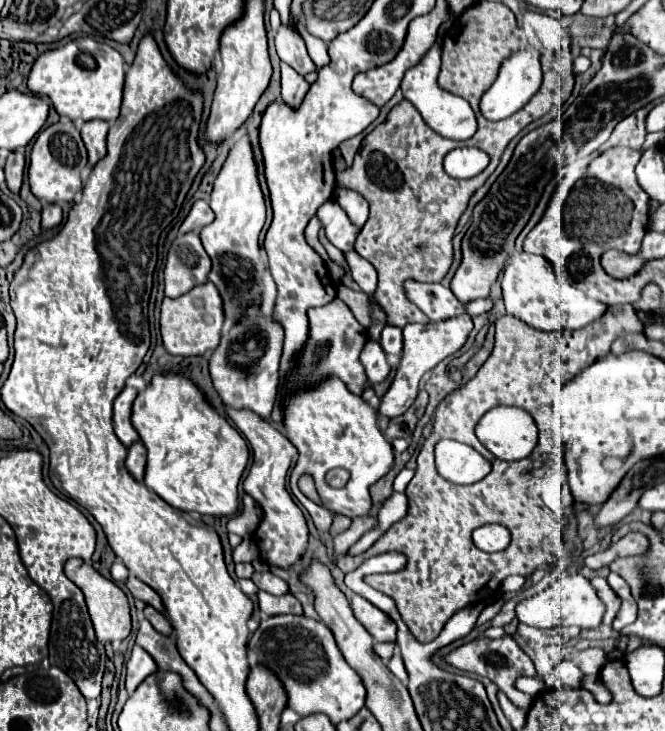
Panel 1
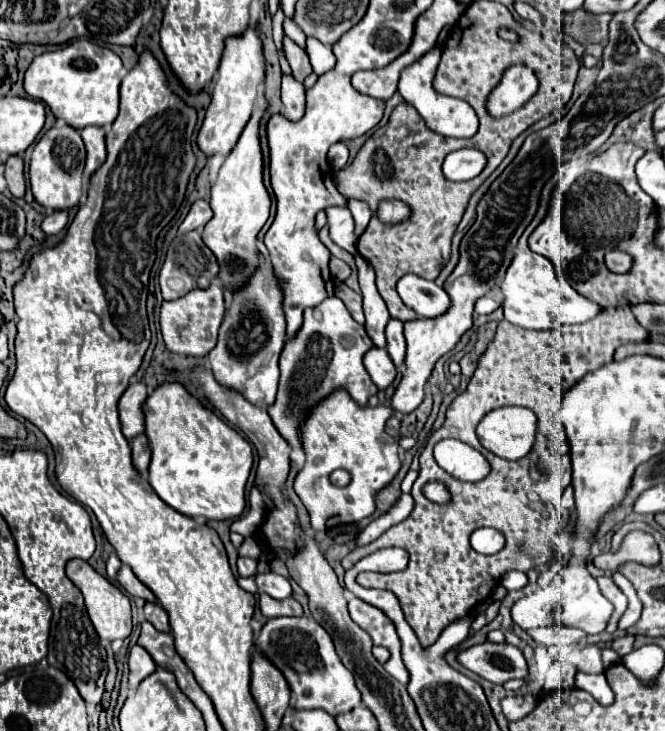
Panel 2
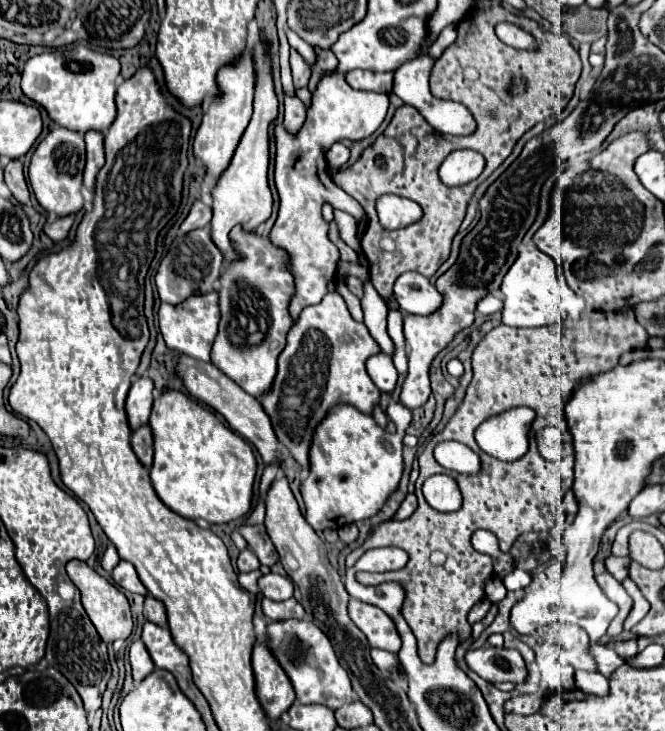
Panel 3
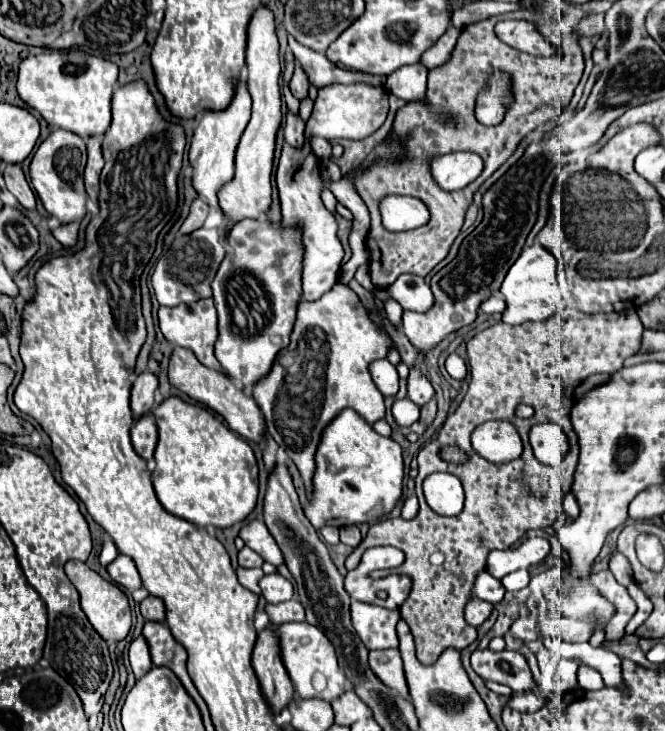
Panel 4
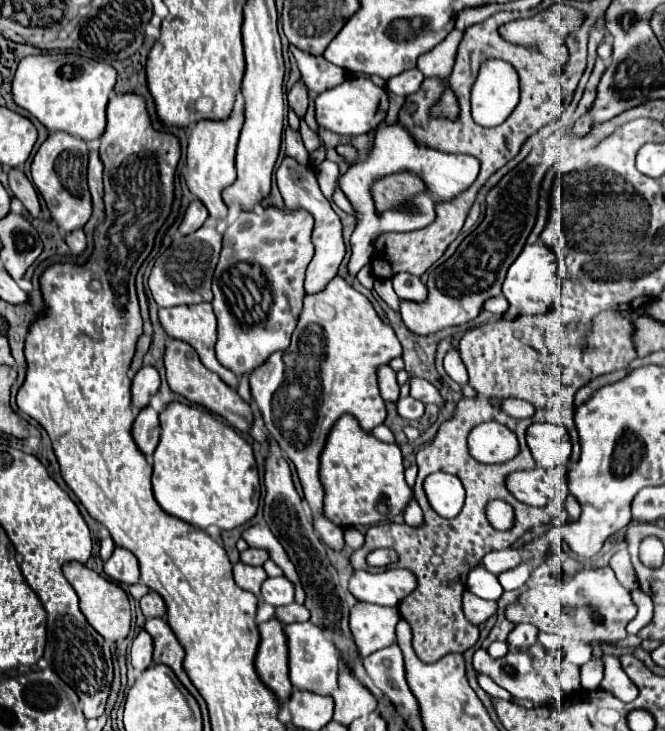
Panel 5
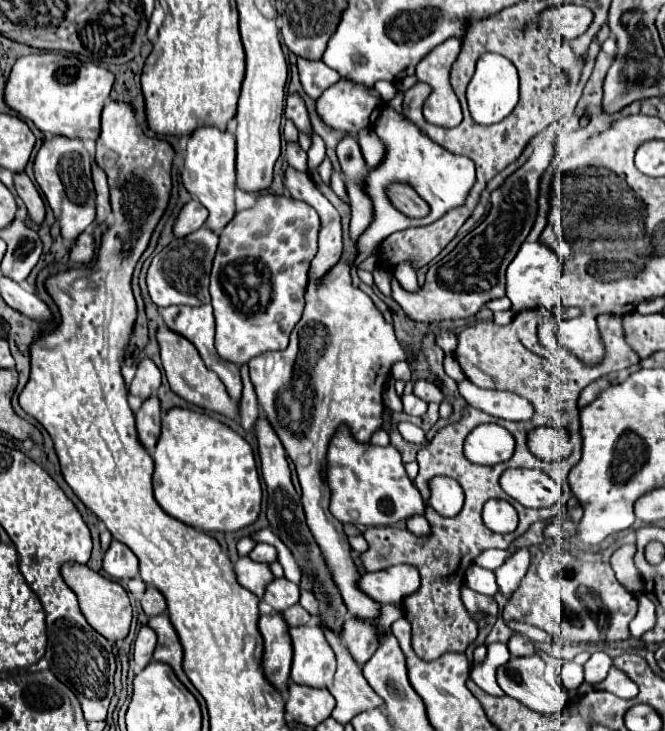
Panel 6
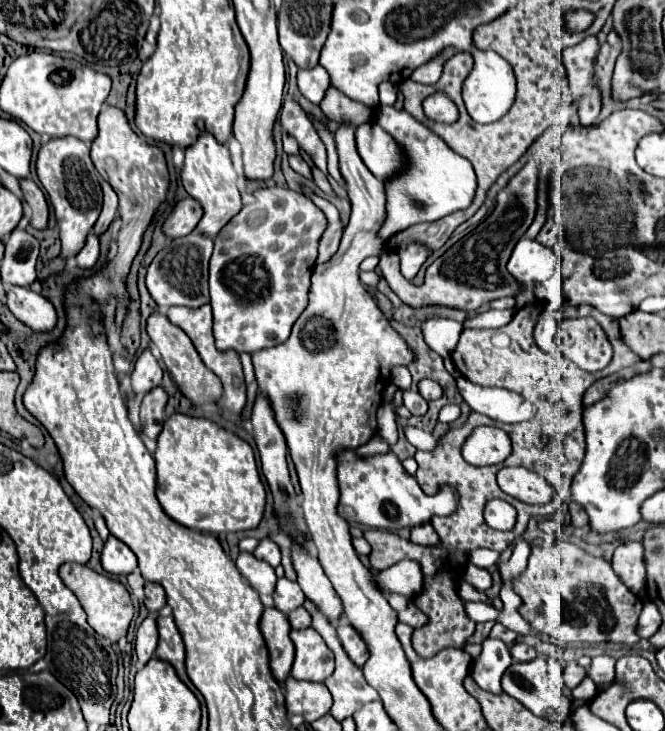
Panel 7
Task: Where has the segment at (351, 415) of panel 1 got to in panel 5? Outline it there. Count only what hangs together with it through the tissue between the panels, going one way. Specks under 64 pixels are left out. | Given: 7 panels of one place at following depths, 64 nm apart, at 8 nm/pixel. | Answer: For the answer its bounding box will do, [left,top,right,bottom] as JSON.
[320,416,414,526]

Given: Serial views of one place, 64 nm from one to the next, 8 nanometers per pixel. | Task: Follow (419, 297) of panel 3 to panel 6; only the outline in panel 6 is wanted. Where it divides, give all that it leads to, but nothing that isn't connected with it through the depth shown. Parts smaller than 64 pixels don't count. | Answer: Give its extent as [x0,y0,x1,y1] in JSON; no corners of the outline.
[396,262,418,292]

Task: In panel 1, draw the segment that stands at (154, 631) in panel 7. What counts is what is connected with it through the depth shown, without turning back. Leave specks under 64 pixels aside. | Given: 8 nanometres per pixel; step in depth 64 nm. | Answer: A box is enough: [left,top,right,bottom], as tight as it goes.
[126,646,156,694]

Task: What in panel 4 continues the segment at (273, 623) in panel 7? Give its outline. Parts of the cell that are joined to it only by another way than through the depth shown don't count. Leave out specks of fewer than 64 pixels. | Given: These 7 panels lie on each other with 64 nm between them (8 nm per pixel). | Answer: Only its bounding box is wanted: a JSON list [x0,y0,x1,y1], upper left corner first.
[252,624,294,714]

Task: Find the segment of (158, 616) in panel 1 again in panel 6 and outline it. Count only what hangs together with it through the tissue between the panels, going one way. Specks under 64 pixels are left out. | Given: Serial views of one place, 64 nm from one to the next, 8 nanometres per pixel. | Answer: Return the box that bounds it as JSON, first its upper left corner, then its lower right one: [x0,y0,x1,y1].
[140,586,166,616]

